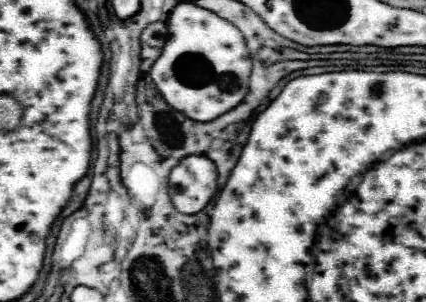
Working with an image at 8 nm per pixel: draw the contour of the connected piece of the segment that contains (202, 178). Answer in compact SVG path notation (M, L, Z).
M187 155L169 177L169 195L181 213L199 213L217 191L217 167L207 155Z

